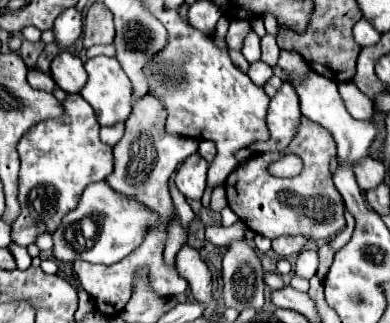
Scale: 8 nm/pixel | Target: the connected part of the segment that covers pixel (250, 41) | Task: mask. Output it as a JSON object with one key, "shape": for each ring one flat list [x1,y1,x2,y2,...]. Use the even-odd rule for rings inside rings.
{"shape":[[250,32,250,34,246,36,242,54,244,54,244,58,246,58,250,64,254,64,256,60,260,60,260,38,258,38,254,32]]}

